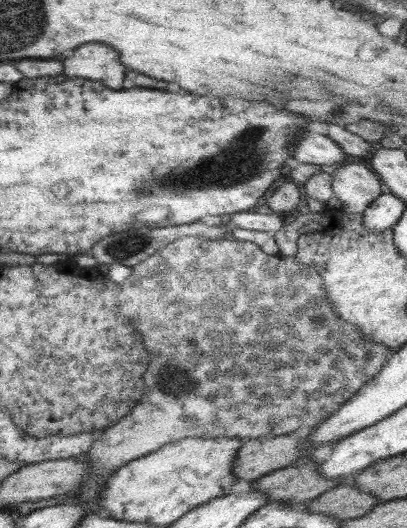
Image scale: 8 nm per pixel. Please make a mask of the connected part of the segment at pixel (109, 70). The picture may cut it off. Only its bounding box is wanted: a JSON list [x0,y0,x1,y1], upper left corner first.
[62,45,126,89]

